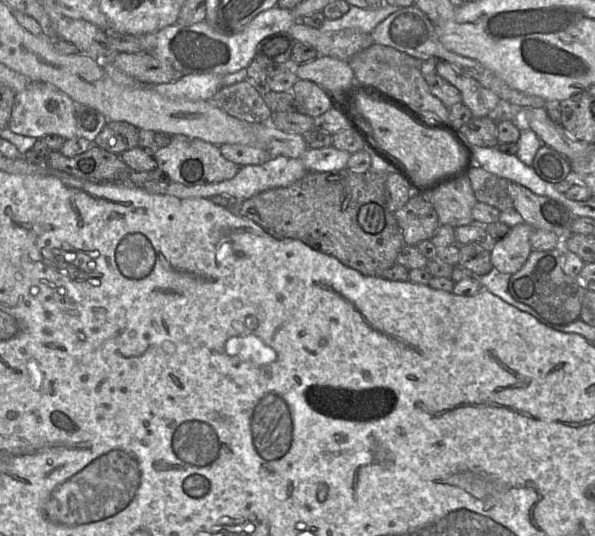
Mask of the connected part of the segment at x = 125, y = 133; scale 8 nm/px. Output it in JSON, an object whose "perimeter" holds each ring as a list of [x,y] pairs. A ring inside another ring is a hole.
{"perimeter":[[[110,121],[93,143],[109,152],[121,154],[138,146],[139,129],[126,121]]]}

